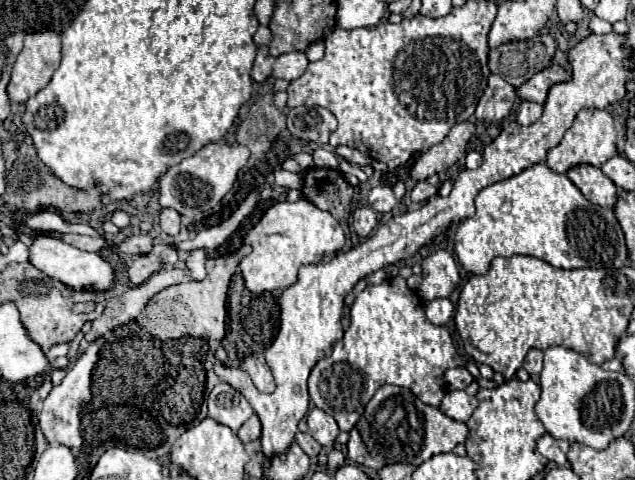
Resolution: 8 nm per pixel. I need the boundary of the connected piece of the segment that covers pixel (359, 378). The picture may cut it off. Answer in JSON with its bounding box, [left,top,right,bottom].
[309,276,463,432]

